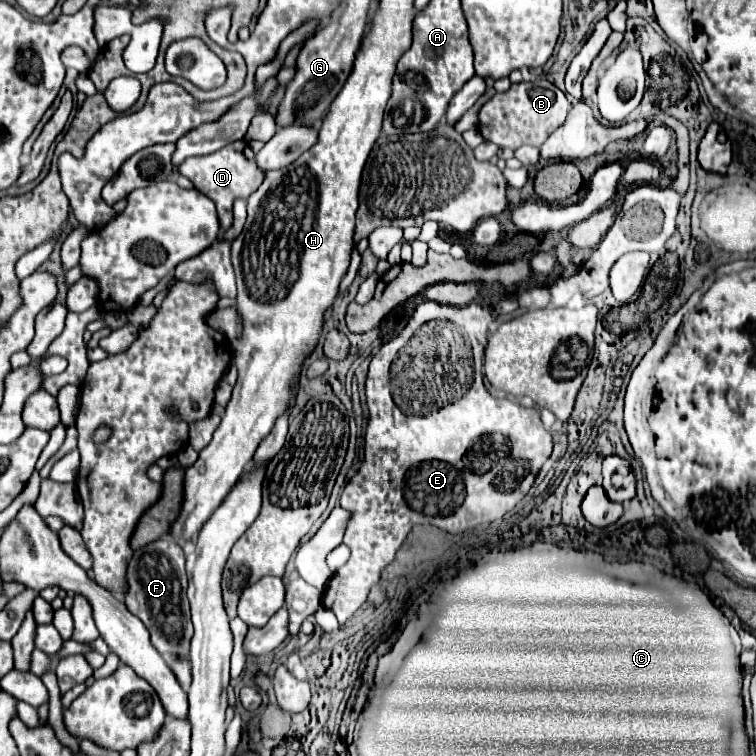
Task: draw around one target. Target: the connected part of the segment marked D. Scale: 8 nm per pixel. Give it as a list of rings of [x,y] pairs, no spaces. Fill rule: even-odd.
[[[244,140],[230,142],[230,146],[224,146],[222,150],[214,152],[210,156],[186,158],[186,162],[180,164],[180,174],[190,178],[194,188],[198,188],[202,194],[206,194],[216,204],[222,230],[226,230],[226,226],[232,224],[232,204],[234,204],[234,200],[236,198],[248,198],[264,180],[262,172],[258,170],[258,166],[254,162],[252,148]]]

